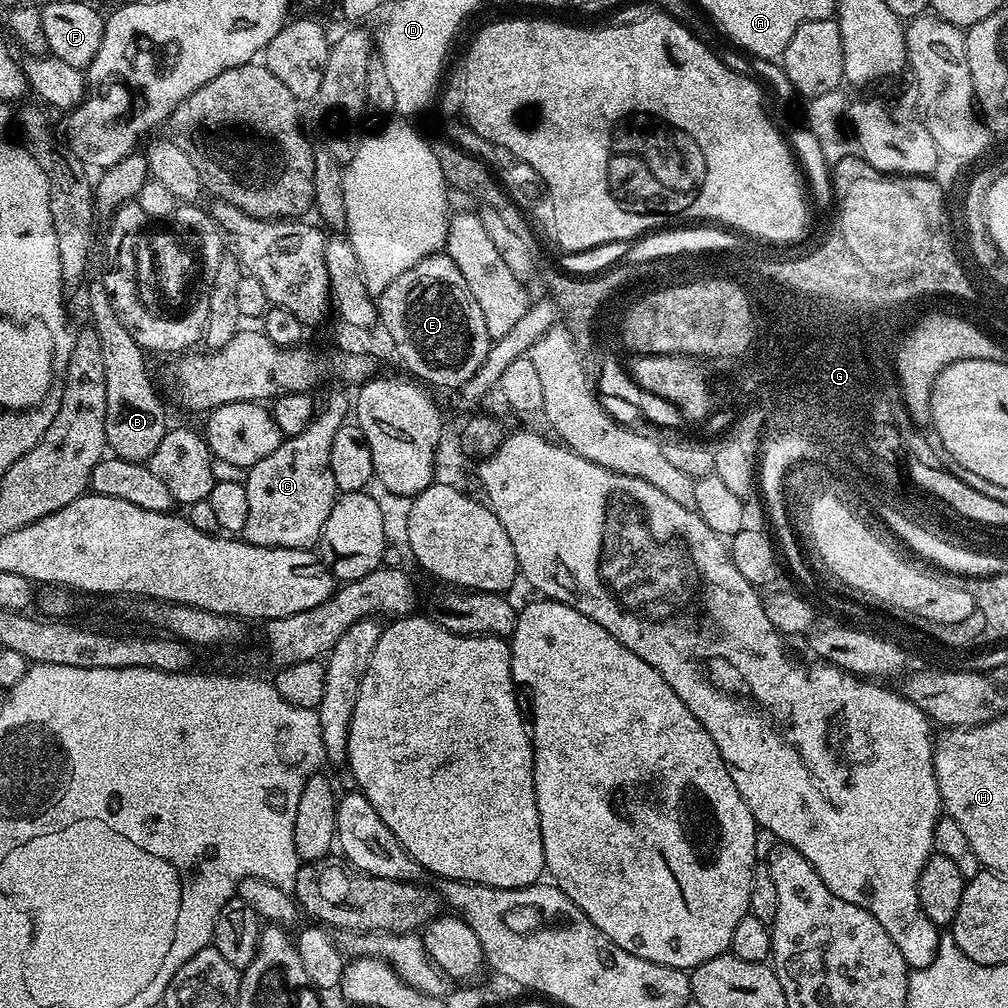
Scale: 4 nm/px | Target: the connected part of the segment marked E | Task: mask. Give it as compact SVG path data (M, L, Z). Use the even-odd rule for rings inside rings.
M447 254L428 256L422 263L398 274L398 278L394 278L394 282L382 290L378 298L378 309L379 323L384 323L384 332L392 339L401 362L413 372L411 375L417 381L425 385L437 384L440 388L459 389L482 366L488 354L490 337L486 319L482 316L482 307L478 306L458 266Z

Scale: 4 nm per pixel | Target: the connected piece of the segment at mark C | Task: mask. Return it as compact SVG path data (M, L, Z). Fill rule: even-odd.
M336 392L328 400L325 412L317 411L312 421L298 435L281 439L278 450L253 468L247 469L247 475L242 483L246 490L246 499L250 505L250 515L246 518L242 536L254 546L267 548L307 548L311 549L317 543L326 526L326 518L330 518L330 510L337 498L334 474L330 474L330 445L334 443L334 434L346 423L346 415L350 412L350 400L342 393Z

